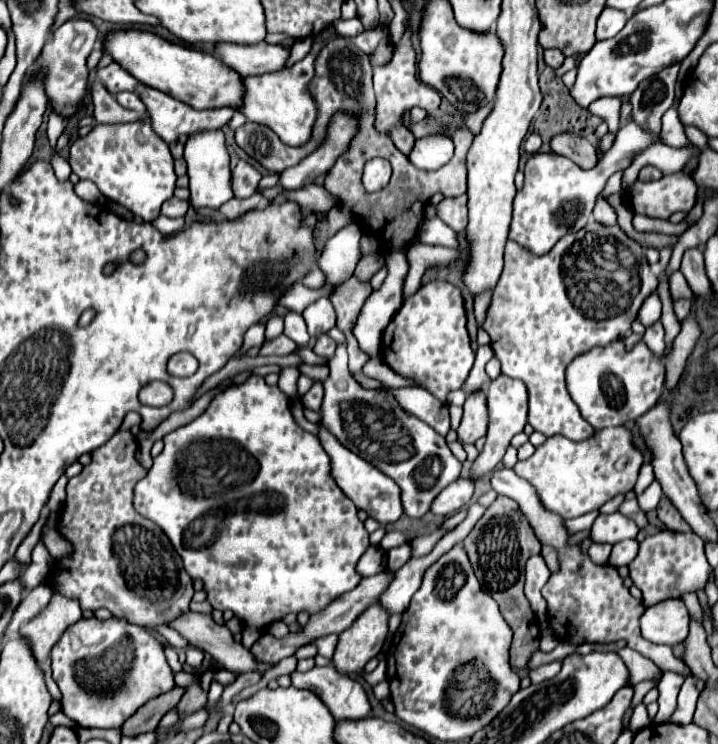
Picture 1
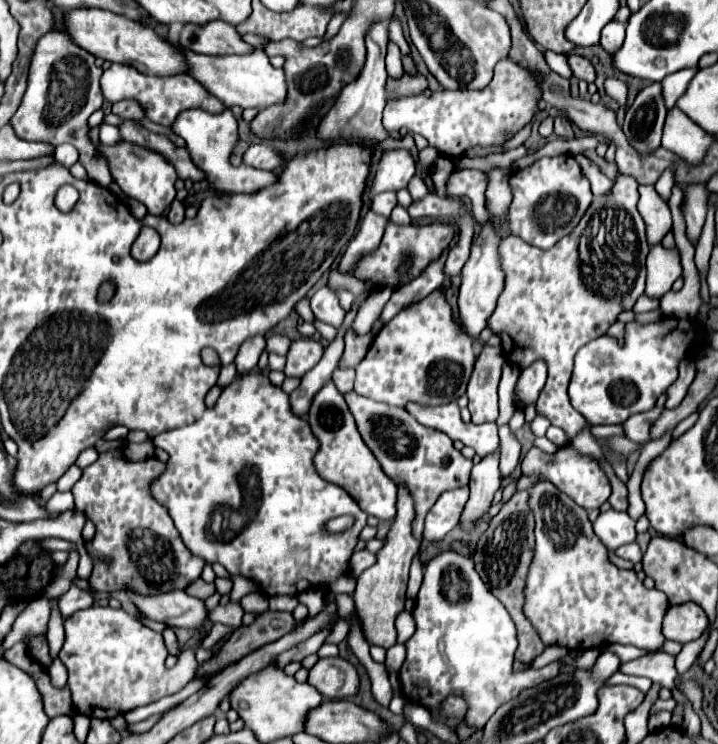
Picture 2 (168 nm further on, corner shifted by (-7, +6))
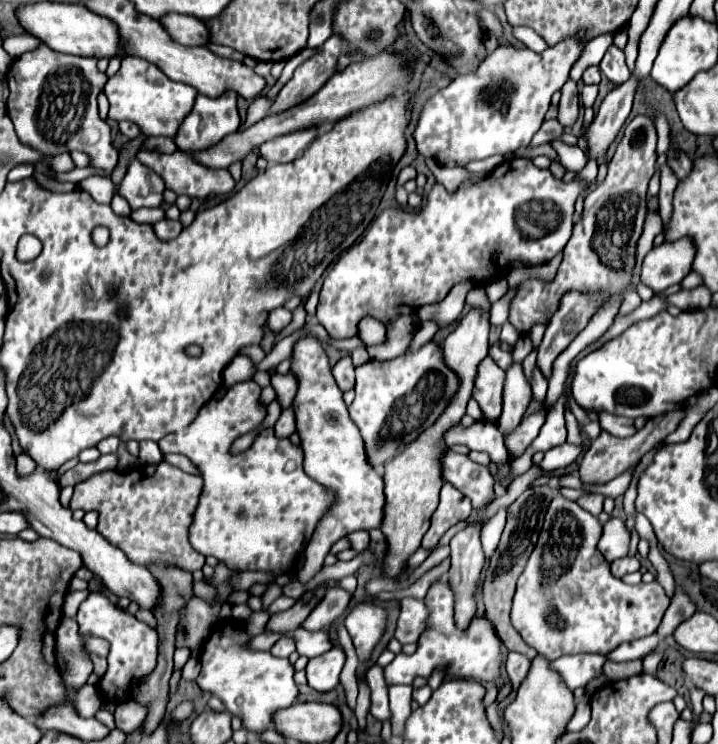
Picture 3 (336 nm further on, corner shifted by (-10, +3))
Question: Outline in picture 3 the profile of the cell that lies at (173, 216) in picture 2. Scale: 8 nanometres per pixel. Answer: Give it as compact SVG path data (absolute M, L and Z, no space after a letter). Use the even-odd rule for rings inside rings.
M163 219L163 221L155 223L155 225L153 225L153 229L155 229L155 235L157 235L159 239L165 239L165 241L169 241L169 239L175 239L175 237L181 233L183 225L181 225L179 221Z

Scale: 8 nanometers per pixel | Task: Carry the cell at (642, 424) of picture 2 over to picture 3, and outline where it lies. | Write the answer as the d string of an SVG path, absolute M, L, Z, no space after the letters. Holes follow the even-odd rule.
M599 415L599 423L601 423L601 429L605 429L615 437L631 437L637 431L631 419L623 419L617 415Z

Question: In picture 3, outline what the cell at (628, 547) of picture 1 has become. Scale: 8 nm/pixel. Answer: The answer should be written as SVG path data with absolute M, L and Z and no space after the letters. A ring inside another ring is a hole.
M621 557L621 559L615 559L611 563L611 571L617 575L617 577L623 577L625 573L633 573L633 571L639 571L641 569L641 563L637 557Z

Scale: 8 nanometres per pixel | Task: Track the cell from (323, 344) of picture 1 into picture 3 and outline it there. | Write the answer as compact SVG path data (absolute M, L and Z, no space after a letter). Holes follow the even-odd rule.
M285 373L285 375L273 375L271 385L277 391L277 399L281 401L281 407L287 407L293 403L295 393L297 393L297 377L295 373Z

